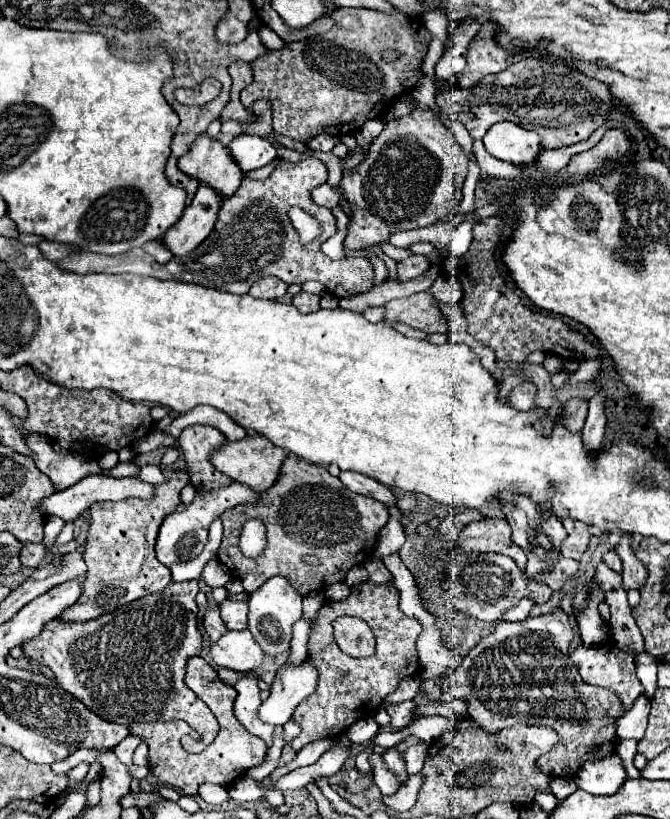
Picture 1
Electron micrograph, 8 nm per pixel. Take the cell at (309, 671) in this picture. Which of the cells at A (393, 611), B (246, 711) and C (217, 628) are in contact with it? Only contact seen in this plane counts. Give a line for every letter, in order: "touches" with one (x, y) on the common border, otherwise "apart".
A: touches (314, 688)
B: touches (261, 719)
C: apart

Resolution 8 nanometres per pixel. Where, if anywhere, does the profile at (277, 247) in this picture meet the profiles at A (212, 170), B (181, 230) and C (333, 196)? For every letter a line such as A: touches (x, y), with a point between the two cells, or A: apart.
A: touches (236, 190)
B: touches (207, 237)
C: touches (318, 204)

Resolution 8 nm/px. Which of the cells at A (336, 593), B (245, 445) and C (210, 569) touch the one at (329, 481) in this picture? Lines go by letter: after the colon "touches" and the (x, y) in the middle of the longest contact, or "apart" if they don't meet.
A: touches (333, 583)
B: touches (279, 475)
C: touches (225, 565)

